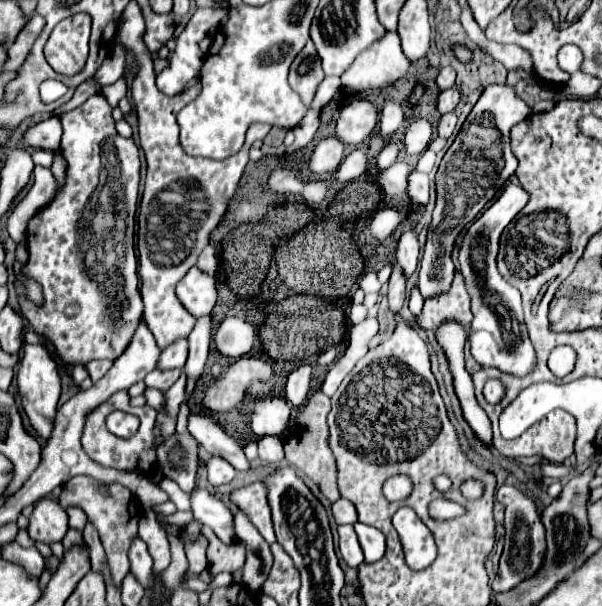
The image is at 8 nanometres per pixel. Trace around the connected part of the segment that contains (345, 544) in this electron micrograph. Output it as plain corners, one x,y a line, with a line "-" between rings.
350,524
348,526
338,526
338,536
340,536
340,552
342,552
342,558
346,560
348,566
358,568
358,564
364,560
364,554
360,550
356,532
352,530

